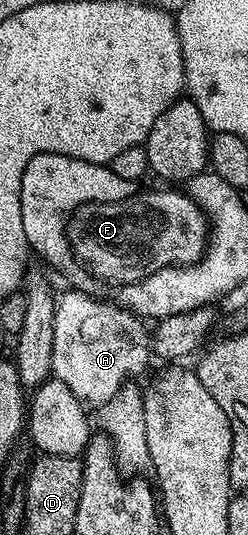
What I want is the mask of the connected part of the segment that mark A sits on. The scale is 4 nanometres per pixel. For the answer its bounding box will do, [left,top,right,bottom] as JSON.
[51,289,153,405]

